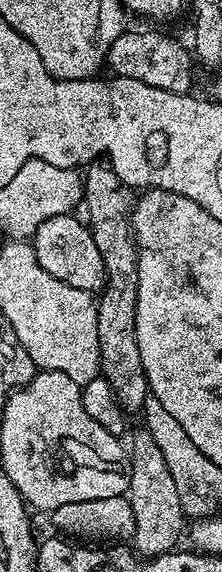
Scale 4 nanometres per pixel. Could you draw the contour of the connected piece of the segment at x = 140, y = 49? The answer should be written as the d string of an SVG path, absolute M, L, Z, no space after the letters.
M129 29L117 36L115 43L110 45L106 64L109 71L118 77L139 79L147 86L171 90L173 94L189 93L192 90L195 61L192 52L187 47L186 49L165 35Z

